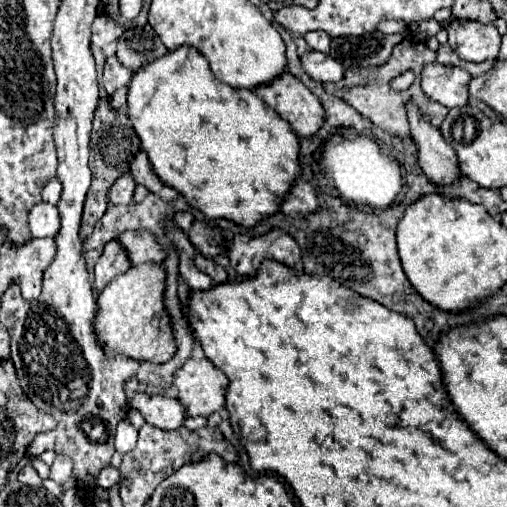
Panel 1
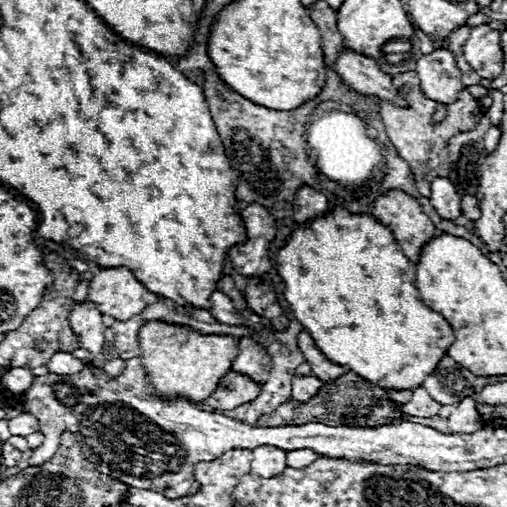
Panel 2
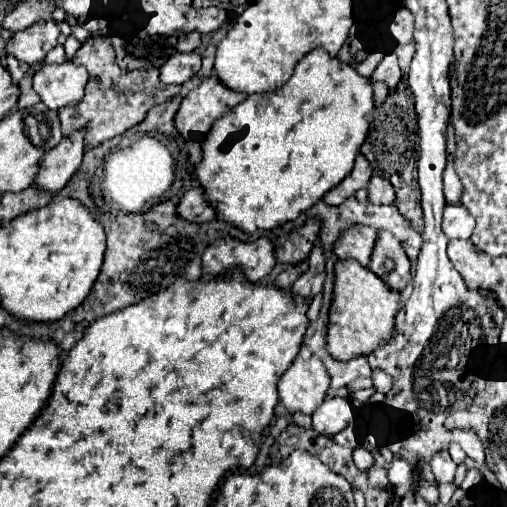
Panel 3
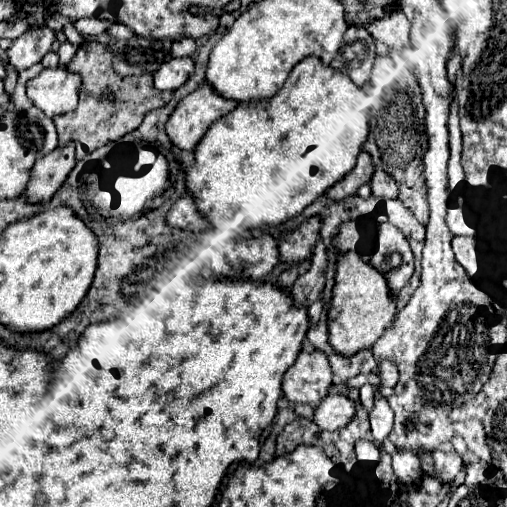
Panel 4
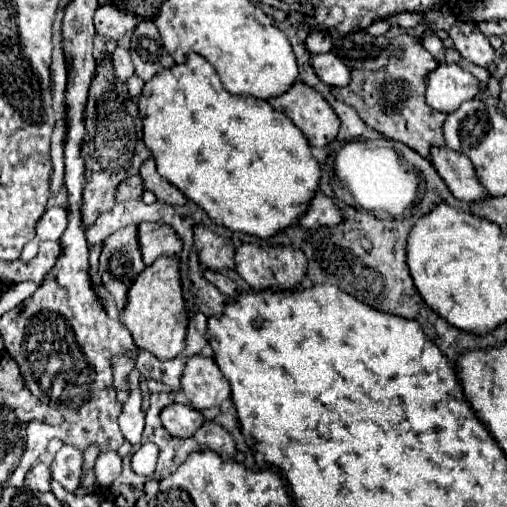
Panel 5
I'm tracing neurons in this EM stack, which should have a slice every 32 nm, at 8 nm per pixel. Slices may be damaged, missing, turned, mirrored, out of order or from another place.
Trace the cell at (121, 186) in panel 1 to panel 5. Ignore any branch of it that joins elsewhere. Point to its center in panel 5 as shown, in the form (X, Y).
(131, 189)

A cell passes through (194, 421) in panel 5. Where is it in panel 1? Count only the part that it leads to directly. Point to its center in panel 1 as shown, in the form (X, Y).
(159, 412)

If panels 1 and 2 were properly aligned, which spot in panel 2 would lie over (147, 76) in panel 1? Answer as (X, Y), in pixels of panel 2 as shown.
(421, 374)

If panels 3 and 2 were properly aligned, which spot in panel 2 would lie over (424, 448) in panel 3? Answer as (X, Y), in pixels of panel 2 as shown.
(45, 406)

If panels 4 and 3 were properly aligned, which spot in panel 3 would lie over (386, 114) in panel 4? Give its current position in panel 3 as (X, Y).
(382, 120)

